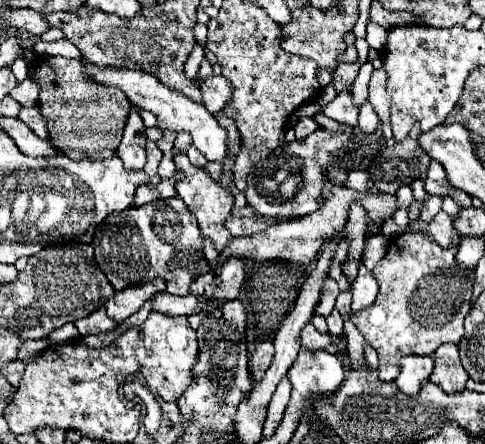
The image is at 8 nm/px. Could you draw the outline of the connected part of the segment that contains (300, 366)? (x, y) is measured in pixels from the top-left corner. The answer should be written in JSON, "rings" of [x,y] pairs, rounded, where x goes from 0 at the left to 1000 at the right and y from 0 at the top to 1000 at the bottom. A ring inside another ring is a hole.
{"rings":[[[621,784],[608,820],[592,838],[604,883],[600,901],[629,901],[621,923],[637,919],[637,901],[691,883],[711,847],[703,811],[674,788],[637,788]]]}

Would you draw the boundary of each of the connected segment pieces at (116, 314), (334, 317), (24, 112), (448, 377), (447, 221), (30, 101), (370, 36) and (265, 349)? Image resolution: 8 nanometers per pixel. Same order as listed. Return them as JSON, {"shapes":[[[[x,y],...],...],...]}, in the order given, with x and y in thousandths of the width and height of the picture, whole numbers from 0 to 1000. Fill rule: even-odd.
{"shapes":[[[[332,622],[307,631],[303,640],[237,658],[237,667],[229,676],[221,676],[221,685],[216,685],[221,707],[245,730],[258,716],[266,716],[270,707],[278,707],[299,685],[299,676],[307,676],[320,658],[340,658],[340,631]]],[[[695,694],[670,721],[674,721],[674,734],[678,734],[682,752],[695,752],[695,757],[707,752],[707,716],[703,716],[703,707],[699,707]]],[[[47,241],[35,266],[56,279],[85,313],[101,315],[93,268],[76,241]]],[[[913,775],[897,797],[897,829],[893,842],[885,847],[889,860],[905,865],[918,883],[946,883],[959,874],[959,860],[967,856],[967,842],[959,838],[951,806],[946,806],[946,784],[938,775]]],[[[905,477],[889,500],[880,500],[872,509],[872,523],[889,527],[893,541],[901,550],[909,550],[909,559],[946,554],[946,545],[951,545],[951,532],[946,532],[946,523],[938,523],[930,486],[922,486],[918,477]]],[[[52,176],[47,185],[39,185],[23,212],[27,225],[35,225],[43,239],[76,239],[76,216],[80,216],[80,194],[72,189],[72,180]]],[[[757,50],[757,81],[753,81],[757,99],[769,108],[769,113],[790,113],[790,99],[798,95],[798,68],[773,50]]],[[[555,766],[530,775],[530,784],[526,784],[526,793],[522,793],[522,838],[518,838],[526,860],[534,860],[534,856],[546,847],[551,829],[559,824],[563,797],[567,797],[567,788],[563,788],[563,775],[559,775]]]]}

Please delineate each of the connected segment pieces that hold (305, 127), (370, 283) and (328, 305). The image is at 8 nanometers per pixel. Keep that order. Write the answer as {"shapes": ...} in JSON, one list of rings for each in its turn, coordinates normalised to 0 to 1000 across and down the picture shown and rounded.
{"shapes":[[[[621,266],[616,279],[612,279],[604,293],[608,293],[612,315],[625,315],[629,306],[637,306],[641,297],[649,297],[649,293],[658,293],[658,288],[662,288],[662,284],[658,284],[658,275],[654,275],[649,266]]],[[[740,599],[740,617],[736,617],[736,631],[728,635],[724,644],[724,658],[728,658],[728,685],[724,685],[724,698],[728,703],[740,703],[744,694],[757,694],[761,685],[773,680],[773,667],[777,667],[777,631],[765,622],[765,608]]],[[[674,626],[674,631],[666,635],[666,653],[662,653],[662,667],[658,667],[649,707],[654,707],[654,712],[674,712],[674,707],[691,694],[691,676],[695,676],[695,667],[699,667],[695,635],[691,635],[687,626]]]]}

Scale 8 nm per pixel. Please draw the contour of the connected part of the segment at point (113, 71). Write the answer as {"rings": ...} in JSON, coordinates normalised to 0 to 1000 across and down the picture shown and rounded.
{"rings":[[[171,135],[175,149],[175,167],[179,176],[188,176],[200,189],[212,194],[237,194],[245,203],[254,203],[254,212],[266,221],[266,230],[287,243],[287,248],[303,248],[315,252],[324,261],[324,284],[336,297],[336,311],[324,320],[324,329],[336,338],[336,356],[326,378],[326,392],[332,403],[353,401],[363,376],[355,358],[355,333],[369,293],[381,293],[398,306],[398,324],[423,347],[427,360],[435,365],[460,365],[464,347],[468,347],[468,302],[464,293],[447,279],[447,270],[439,266],[439,257],[431,257],[414,234],[390,225],[386,216],[373,216],[369,207],[357,207],[353,198],[344,198],[340,189],[328,185],[328,176],[320,176],[315,167],[299,162],[299,158],[270,158],[270,153],[200,153],[196,144]]]}

